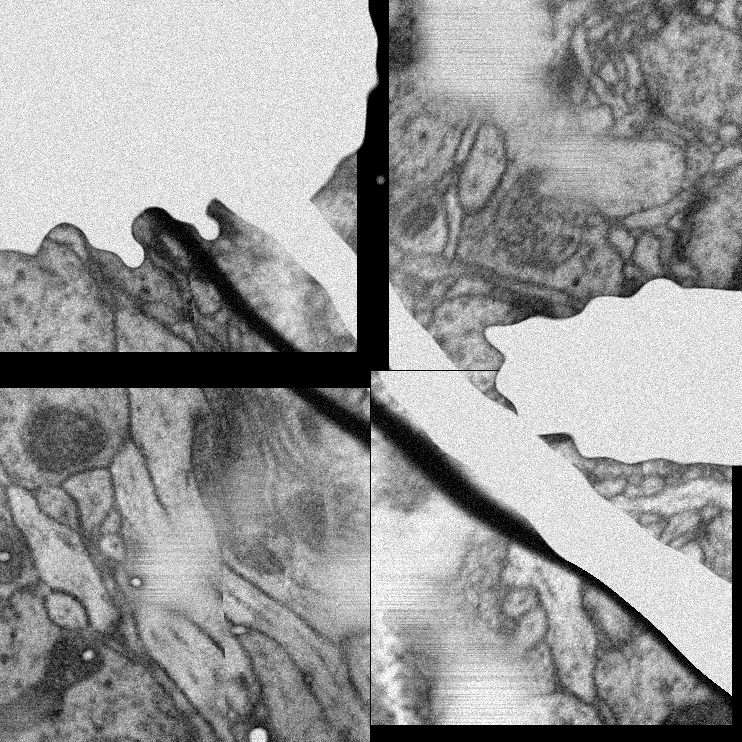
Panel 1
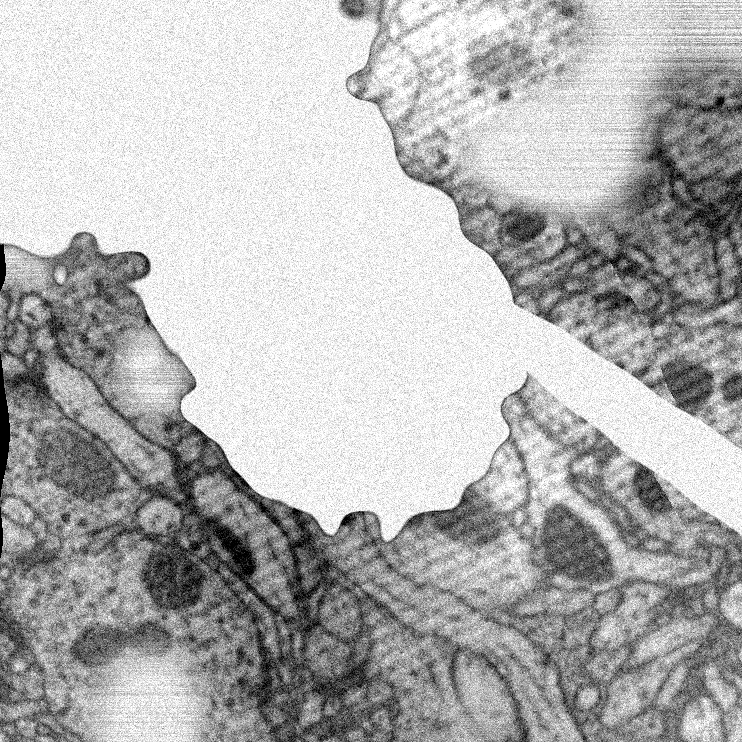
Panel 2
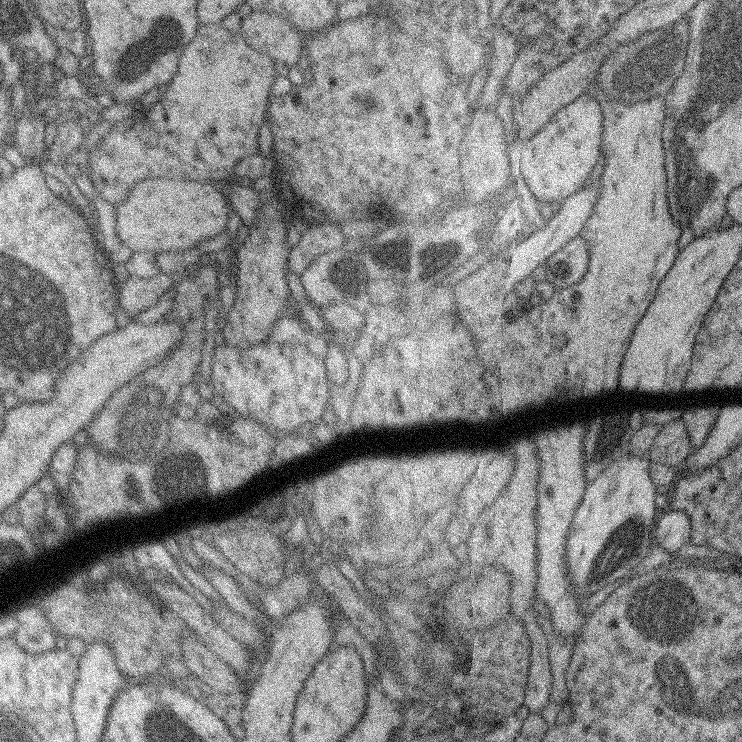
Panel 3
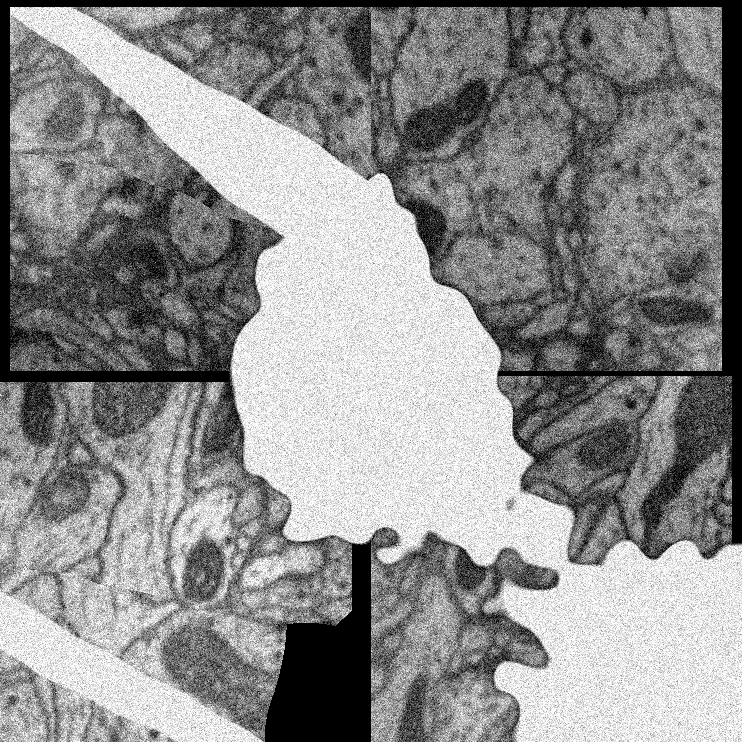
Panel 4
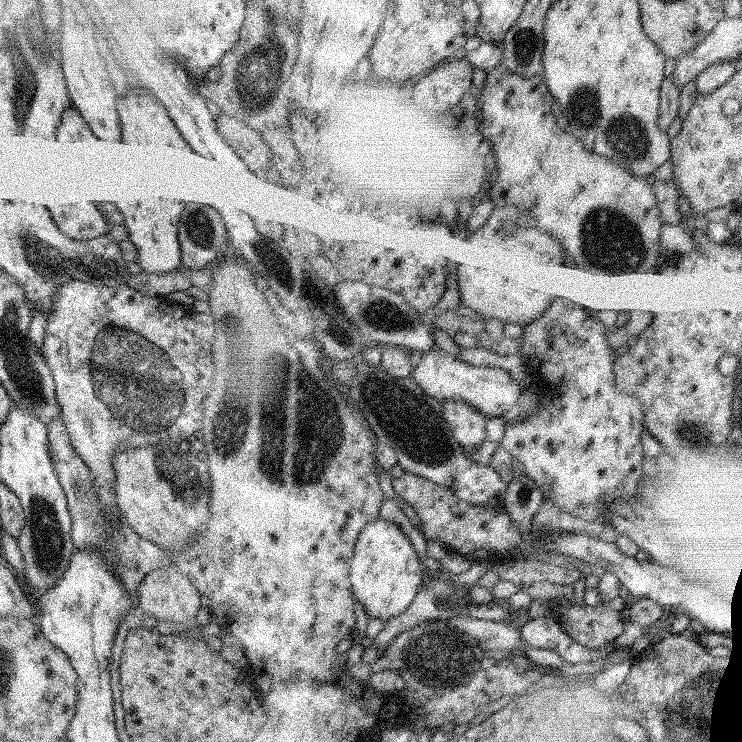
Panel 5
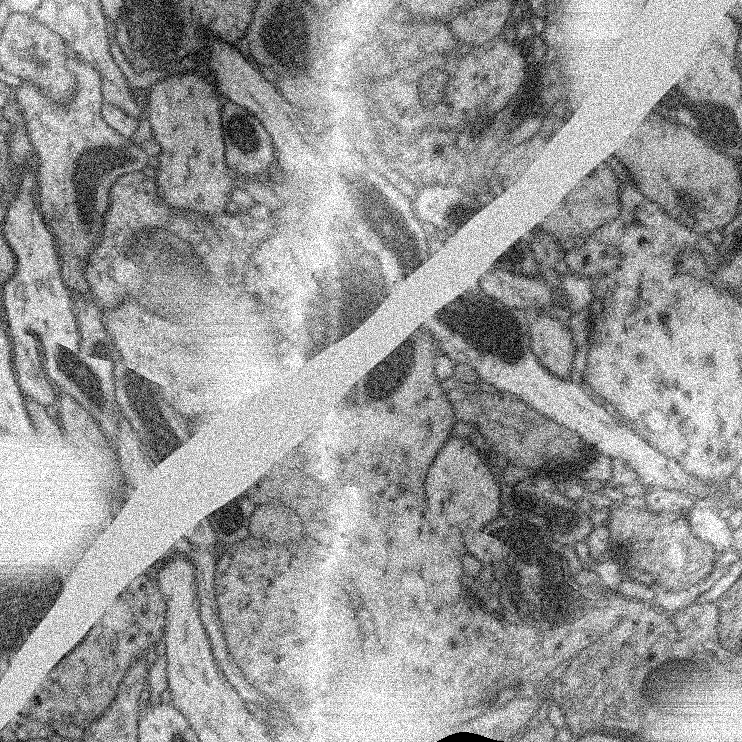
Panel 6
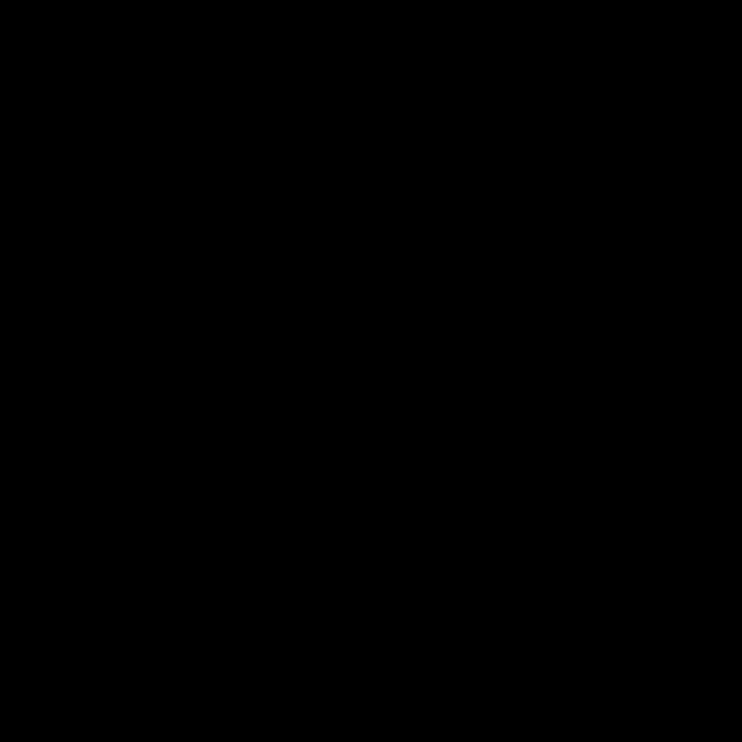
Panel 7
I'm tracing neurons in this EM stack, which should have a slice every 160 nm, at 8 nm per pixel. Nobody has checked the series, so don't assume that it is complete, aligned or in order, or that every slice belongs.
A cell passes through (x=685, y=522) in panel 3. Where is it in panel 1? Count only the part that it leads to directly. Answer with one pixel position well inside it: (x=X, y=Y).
(x=65, y=611)

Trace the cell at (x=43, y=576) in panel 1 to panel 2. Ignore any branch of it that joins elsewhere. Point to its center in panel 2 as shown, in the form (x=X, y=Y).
(x=71, y=389)

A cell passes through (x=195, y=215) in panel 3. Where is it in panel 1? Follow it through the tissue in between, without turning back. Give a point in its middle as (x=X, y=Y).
(x=632, y=175)

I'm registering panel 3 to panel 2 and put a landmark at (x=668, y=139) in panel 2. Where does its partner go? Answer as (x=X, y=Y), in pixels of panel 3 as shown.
(x=194, y=211)

